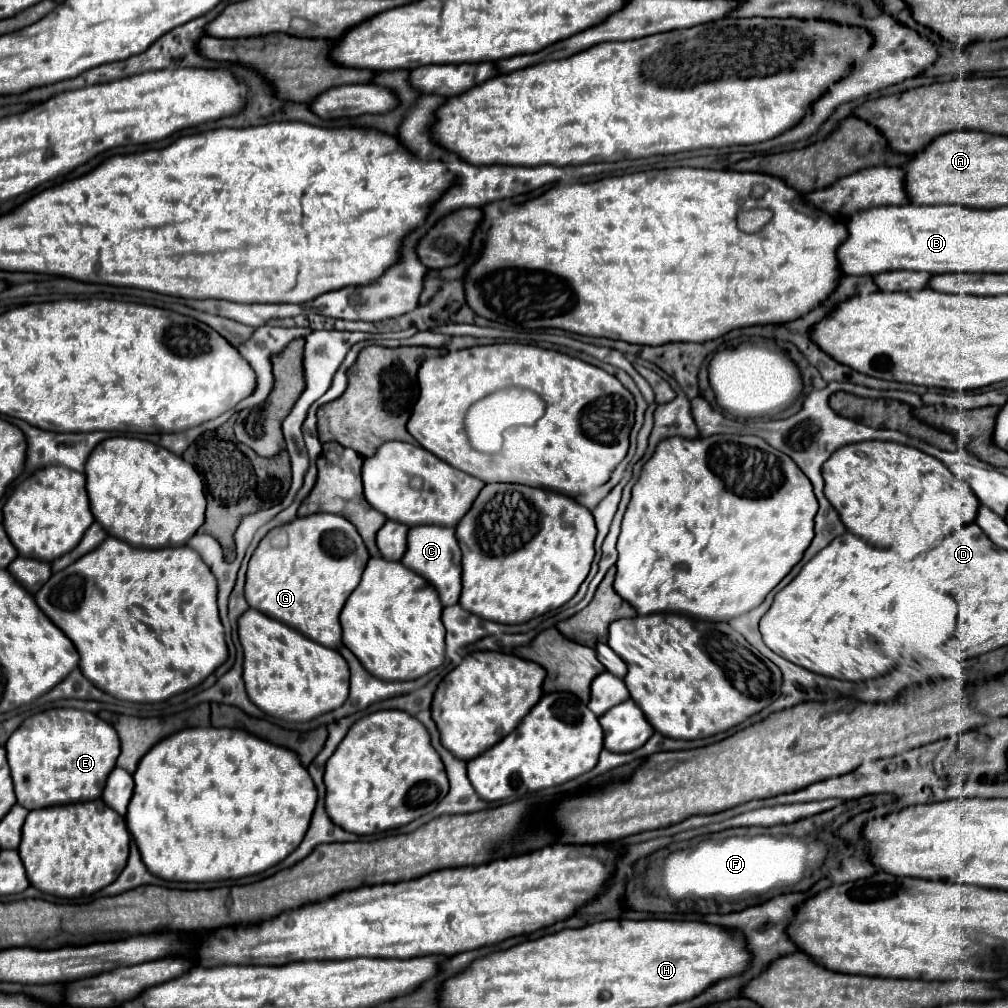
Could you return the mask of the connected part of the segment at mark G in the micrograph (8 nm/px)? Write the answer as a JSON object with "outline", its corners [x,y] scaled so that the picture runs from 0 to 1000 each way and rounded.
{"outline":[[[309,510],[303,514],[295,514],[287,520],[271,524],[255,542],[247,556],[245,577],[243,577],[243,593],[249,603],[297,625],[301,631],[324,641],[338,643],[338,617],[336,609],[348,591],[348,587],[358,577],[360,565],[364,562],[366,548],[350,520],[340,512],[332,510]]]}

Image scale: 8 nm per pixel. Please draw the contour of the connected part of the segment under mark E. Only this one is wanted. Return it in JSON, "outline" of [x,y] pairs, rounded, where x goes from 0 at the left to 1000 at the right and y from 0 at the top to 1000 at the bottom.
{"outline":[[[53,702],[29,710],[9,730],[7,754],[15,778],[17,798],[27,804],[96,794],[118,750],[118,730],[110,718],[90,706]]]}

